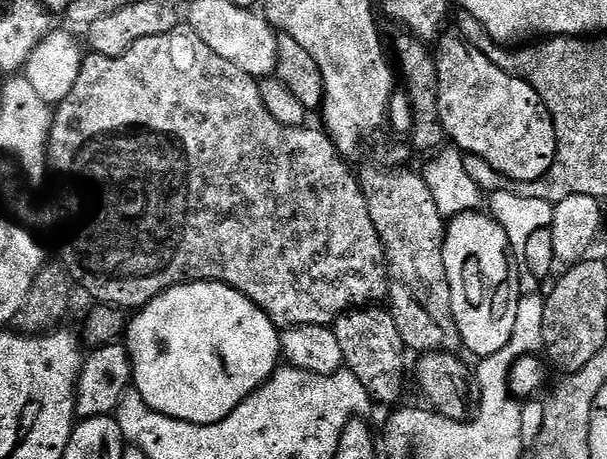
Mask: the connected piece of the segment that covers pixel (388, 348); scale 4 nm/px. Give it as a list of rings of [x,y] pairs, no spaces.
[[[369,305],[367,307],[358,307],[339,315],[334,324],[334,330],[338,337],[338,345],[342,349],[344,358],[344,367],[362,381],[366,389],[369,400],[380,403],[401,402],[400,394],[404,391],[404,355],[406,348],[402,341],[402,333],[398,333],[398,325],[394,325],[394,317],[391,310],[385,309],[380,305]]]

